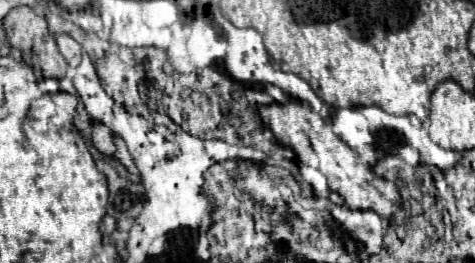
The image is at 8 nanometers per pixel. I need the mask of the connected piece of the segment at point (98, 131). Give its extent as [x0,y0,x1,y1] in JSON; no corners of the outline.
[91,124,115,156]

